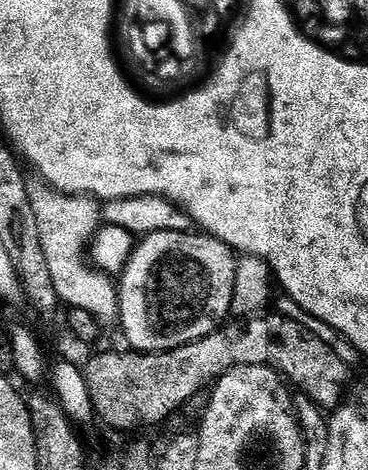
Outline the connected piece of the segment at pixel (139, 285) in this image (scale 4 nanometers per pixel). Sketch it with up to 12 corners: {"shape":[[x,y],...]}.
{"shape":[[204,231],[142,236],[119,326],[166,353],[230,316],[234,250]]}

